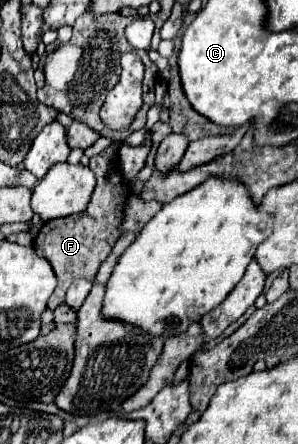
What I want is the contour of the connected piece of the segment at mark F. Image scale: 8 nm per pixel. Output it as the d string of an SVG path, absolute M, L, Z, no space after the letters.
M112 142L112 146L106 148L102 154L90 158L90 168L98 176L98 184L88 204L88 210L84 210L84 214L74 214L72 218L58 218L58 220L46 222L34 240L36 254L44 256L50 262L58 278L58 286L48 300L48 310L54 310L64 302L64 294L76 278L86 278L90 282L94 280L100 264L110 256L112 246L122 234L120 224L124 222L124 206L130 196L130 184L128 180L124 182L122 170L116 162L118 150L120 150L120 144Z

